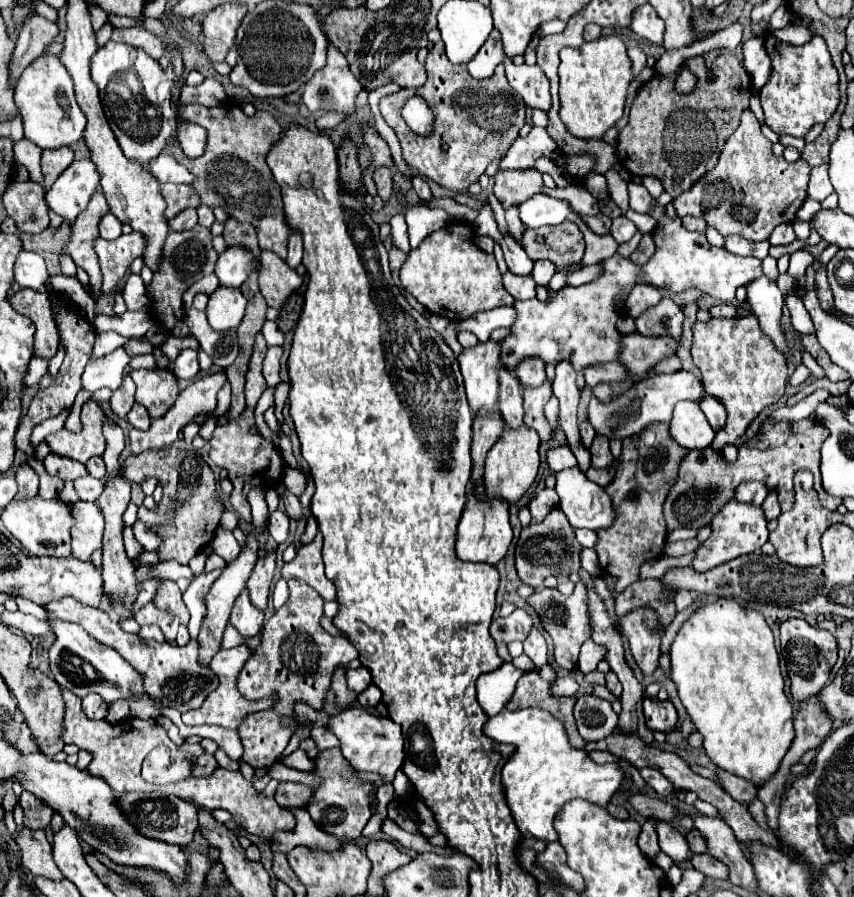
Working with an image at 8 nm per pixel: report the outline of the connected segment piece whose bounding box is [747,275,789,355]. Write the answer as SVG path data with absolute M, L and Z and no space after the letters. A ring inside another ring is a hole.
M763 275L759 277L759 281L753 281L747 287L747 303L751 307L751 313L759 317L761 329L771 337L775 347L787 355L789 353L787 337L779 327L781 309L783 309L783 295L779 287Z

